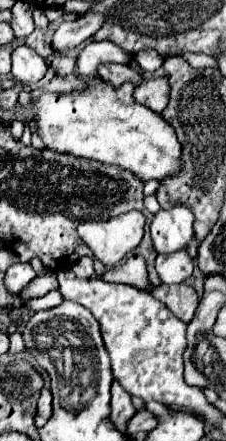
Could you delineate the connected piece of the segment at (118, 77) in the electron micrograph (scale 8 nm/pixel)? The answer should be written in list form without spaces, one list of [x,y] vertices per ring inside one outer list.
[[[101,64],[97,68],[97,74],[103,78],[103,82],[113,84],[115,88],[121,86],[123,82],[127,82],[127,80],[131,80],[135,86],[141,82],[141,76],[125,64]]]

